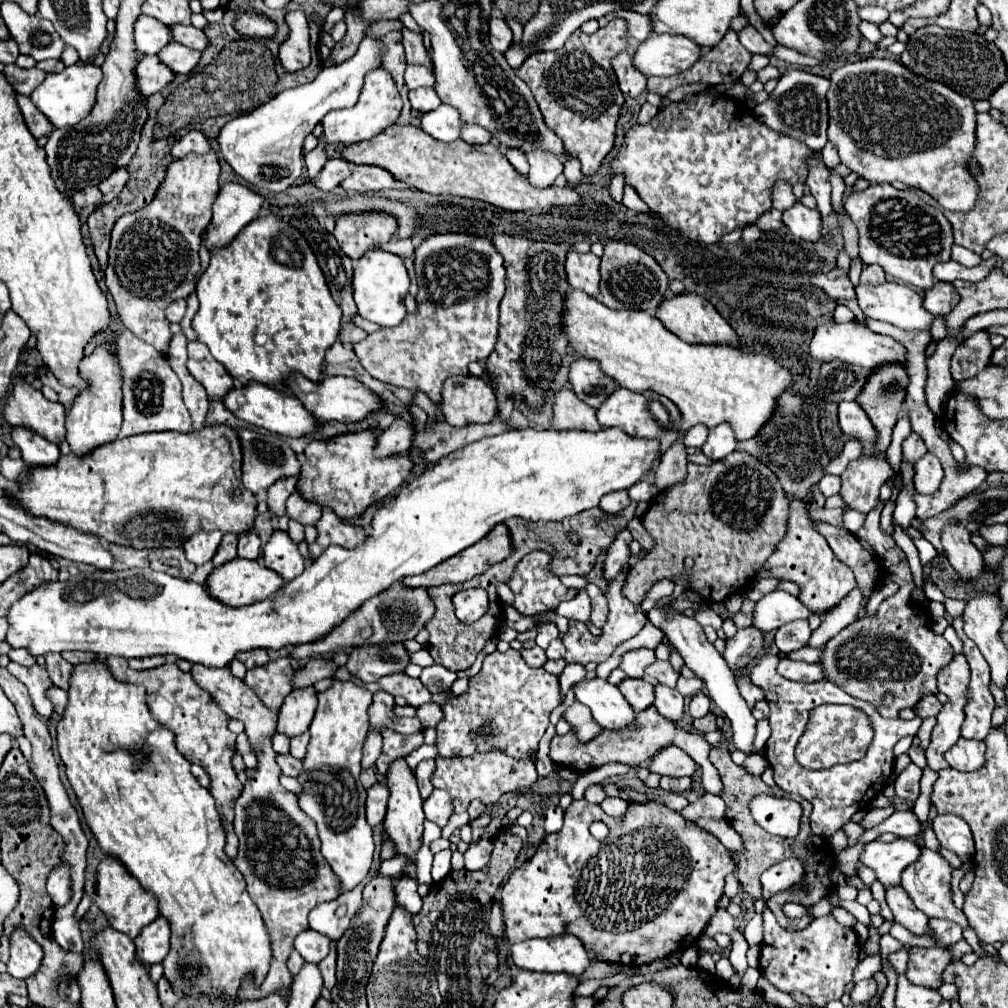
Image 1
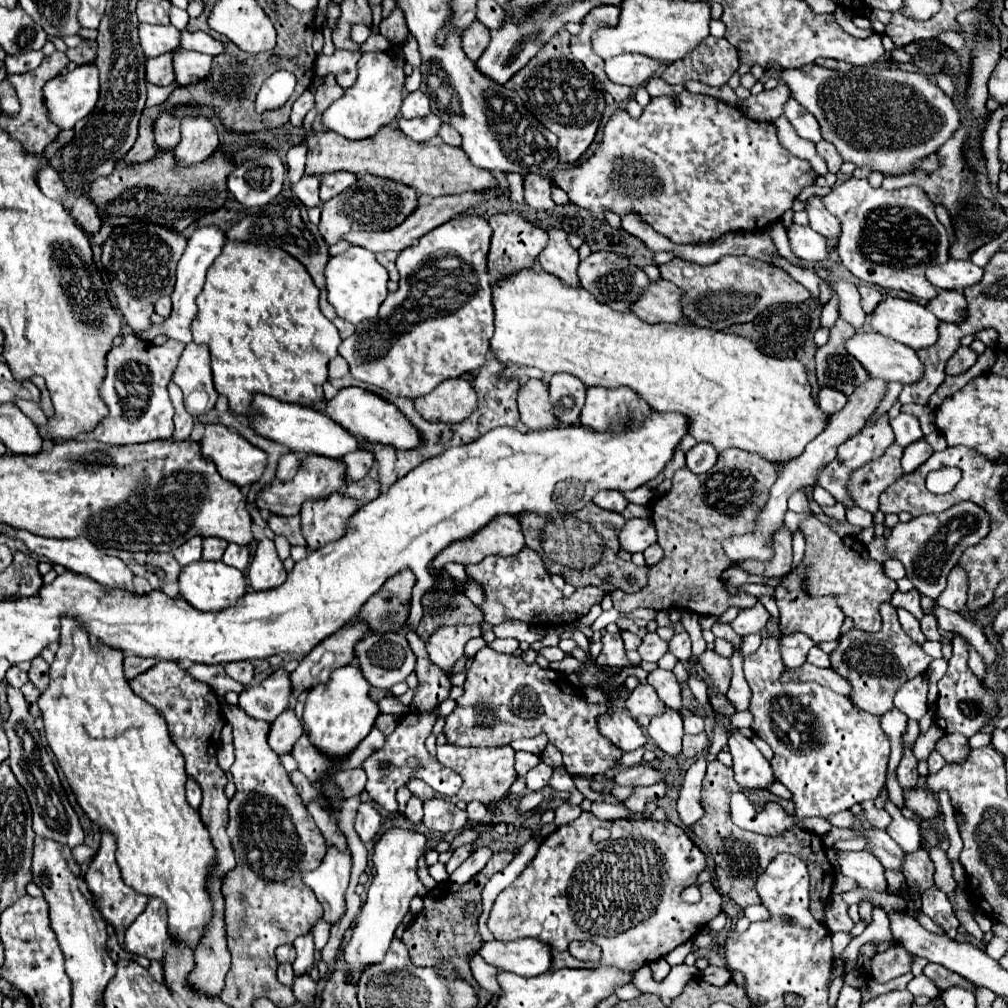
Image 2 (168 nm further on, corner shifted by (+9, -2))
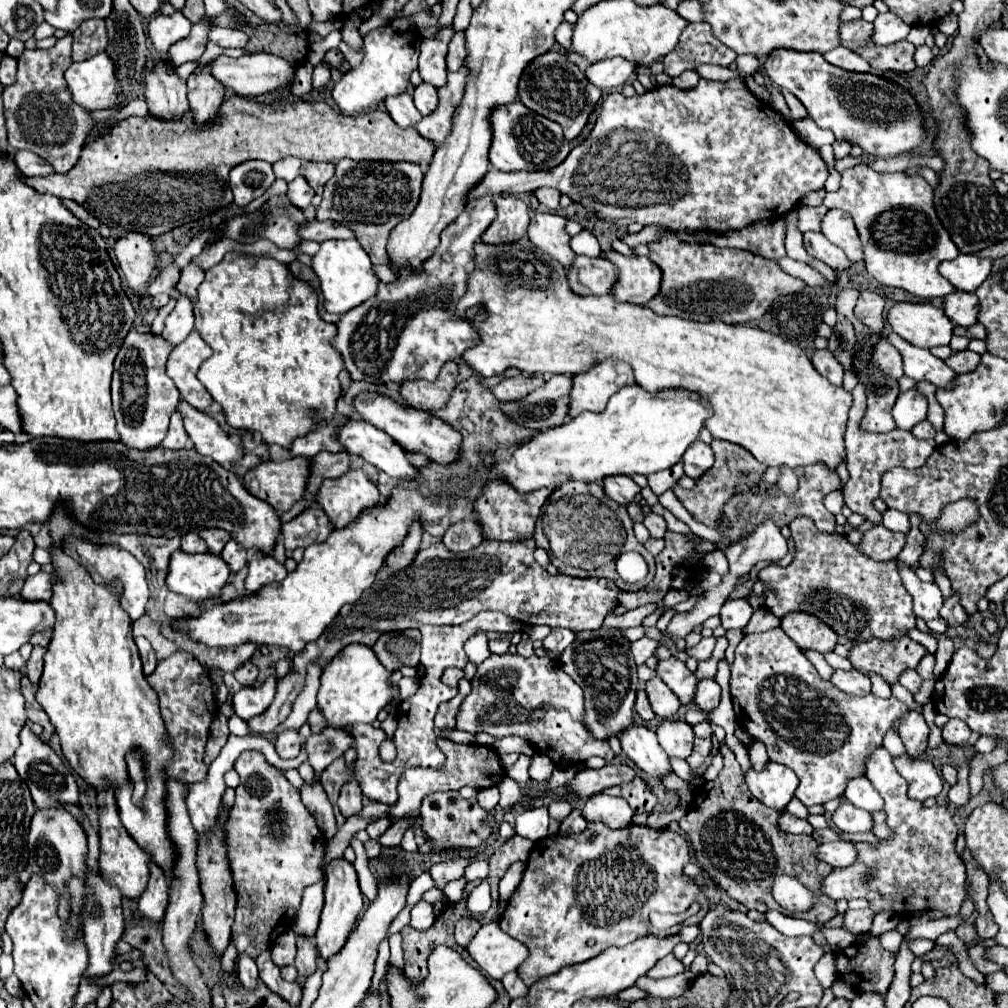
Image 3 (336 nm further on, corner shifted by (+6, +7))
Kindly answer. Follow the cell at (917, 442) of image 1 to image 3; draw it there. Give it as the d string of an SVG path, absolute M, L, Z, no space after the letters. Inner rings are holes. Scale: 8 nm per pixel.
M908 390L900 394L892 408L896 426L900 430L912 430L918 422L926 420L926 408L928 404L924 402L924 396L920 396L916 390Z

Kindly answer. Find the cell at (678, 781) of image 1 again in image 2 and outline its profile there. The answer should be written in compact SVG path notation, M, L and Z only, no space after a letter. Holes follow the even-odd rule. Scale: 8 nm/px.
M655 783L655 785L649 785L649 787L635 787L633 793L631 793L631 797L625 799L623 805L629 811L643 811L647 801L655 801L655 799L663 797L665 791L667 791L665 783Z

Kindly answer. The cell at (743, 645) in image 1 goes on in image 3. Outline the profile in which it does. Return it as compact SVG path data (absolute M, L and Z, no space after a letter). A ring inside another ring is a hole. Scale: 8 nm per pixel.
M702 678L698 682L694 700L696 700L698 708L714 710L718 706L718 702L720 702L720 686L718 686L716 678Z

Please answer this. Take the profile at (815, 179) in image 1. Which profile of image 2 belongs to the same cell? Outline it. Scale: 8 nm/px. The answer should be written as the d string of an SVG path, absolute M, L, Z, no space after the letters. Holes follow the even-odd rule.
M811 197L807 201L807 207L805 211L809 213L809 221L811 221L811 229L817 231L819 235L823 235L825 239L831 239L831 241L839 241L841 237L841 223L839 219L835 219L835 215L831 215L825 205L821 203L821 197Z

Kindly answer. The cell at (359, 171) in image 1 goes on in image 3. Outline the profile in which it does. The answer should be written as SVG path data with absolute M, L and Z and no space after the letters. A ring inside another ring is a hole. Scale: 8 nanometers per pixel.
M304 162L302 172L304 178L308 178L308 184L320 194L324 190L324 184L336 174L336 164L320 164L320 162Z

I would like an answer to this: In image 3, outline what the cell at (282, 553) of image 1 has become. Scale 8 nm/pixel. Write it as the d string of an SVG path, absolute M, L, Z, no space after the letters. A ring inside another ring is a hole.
M256 552L254 558L248 562L248 578L246 578L246 588L248 592L260 590L264 584L272 582L282 582L286 578L286 568L274 560L272 554Z

